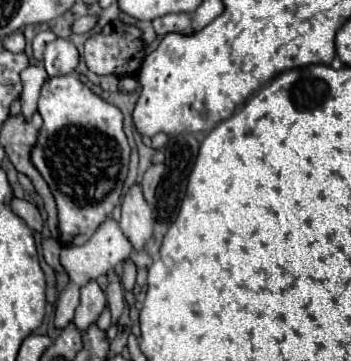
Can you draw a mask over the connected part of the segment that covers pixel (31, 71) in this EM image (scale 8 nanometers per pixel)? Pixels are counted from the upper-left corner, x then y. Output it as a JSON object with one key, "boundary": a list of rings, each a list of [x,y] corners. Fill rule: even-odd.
{"boundary":[[[28,66],[22,70],[22,114],[26,118],[30,118],[36,112],[36,104],[38,104],[38,94],[40,94],[40,86],[46,80],[46,70],[38,68],[38,66]]]}

